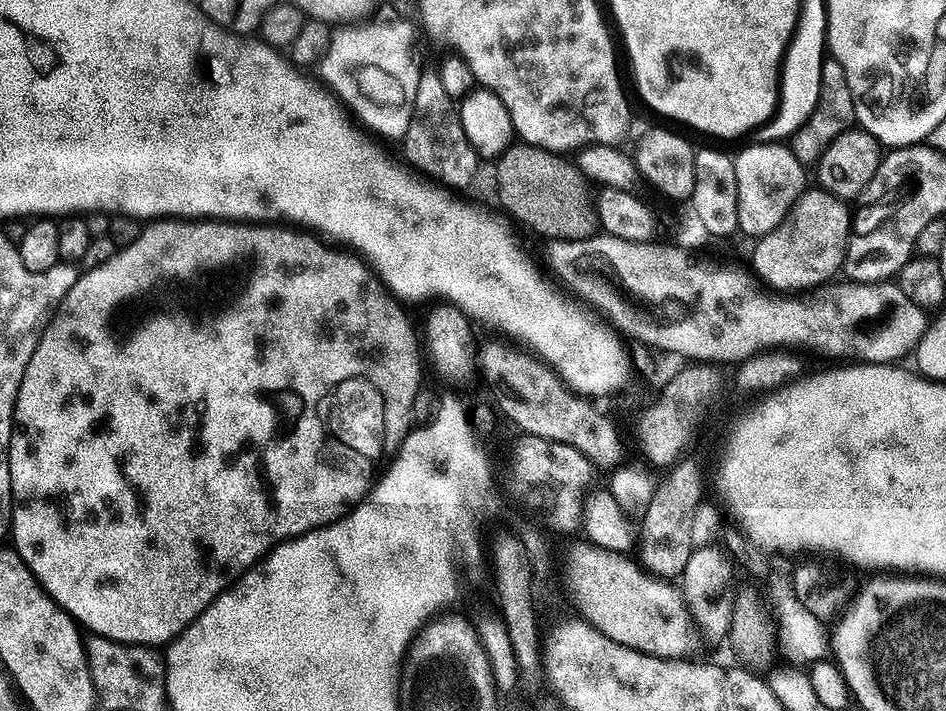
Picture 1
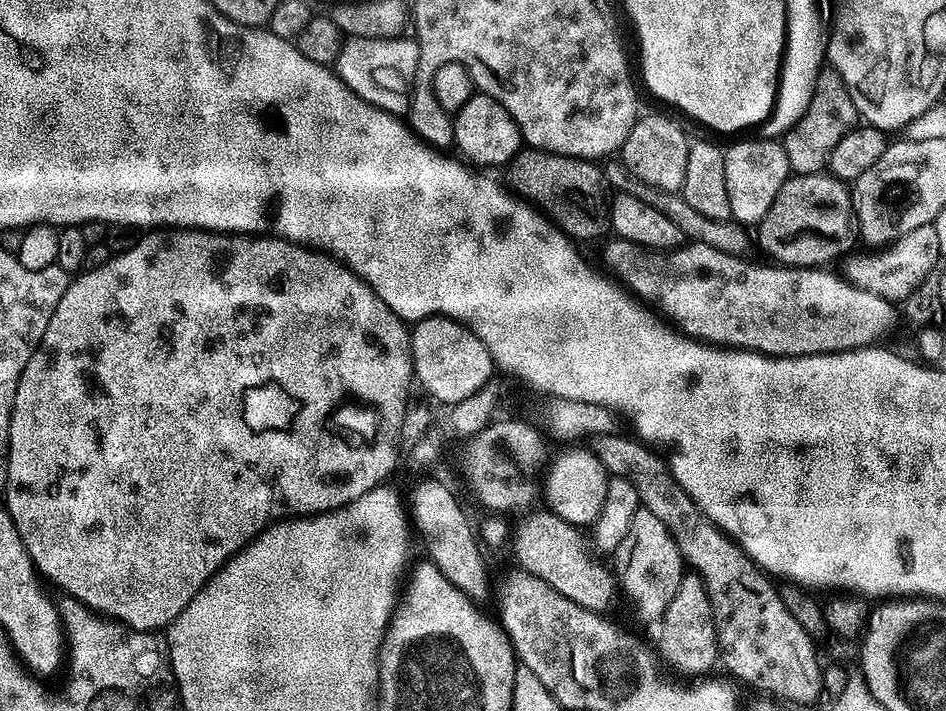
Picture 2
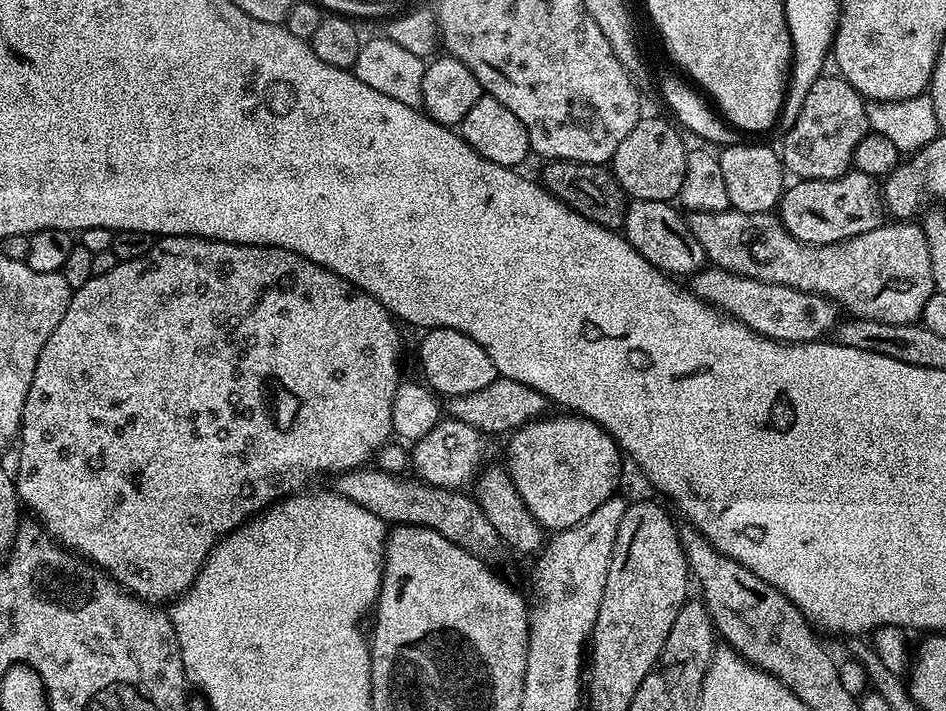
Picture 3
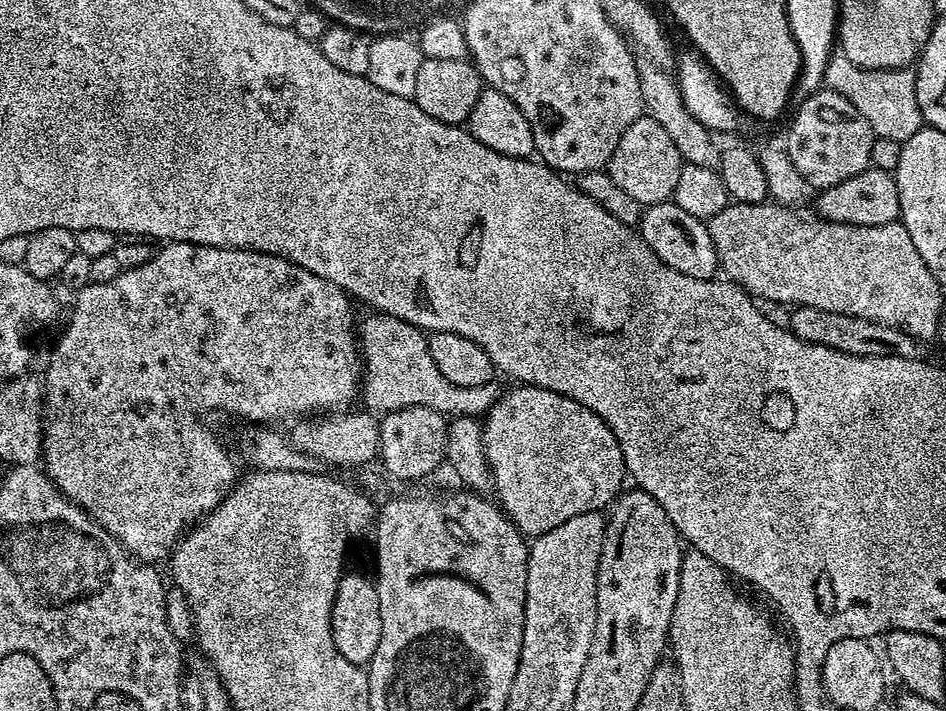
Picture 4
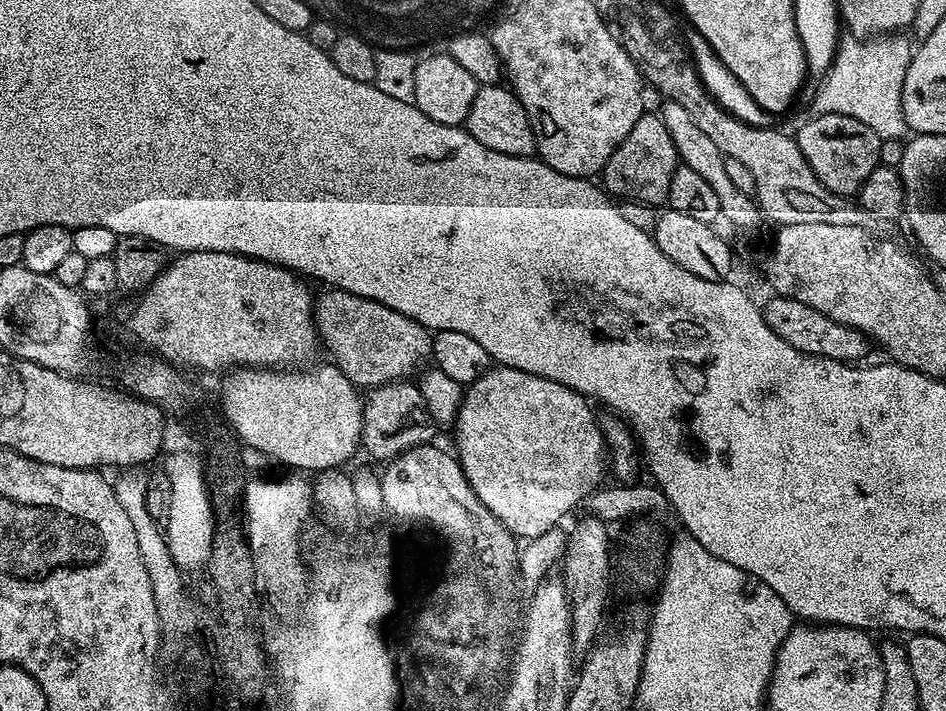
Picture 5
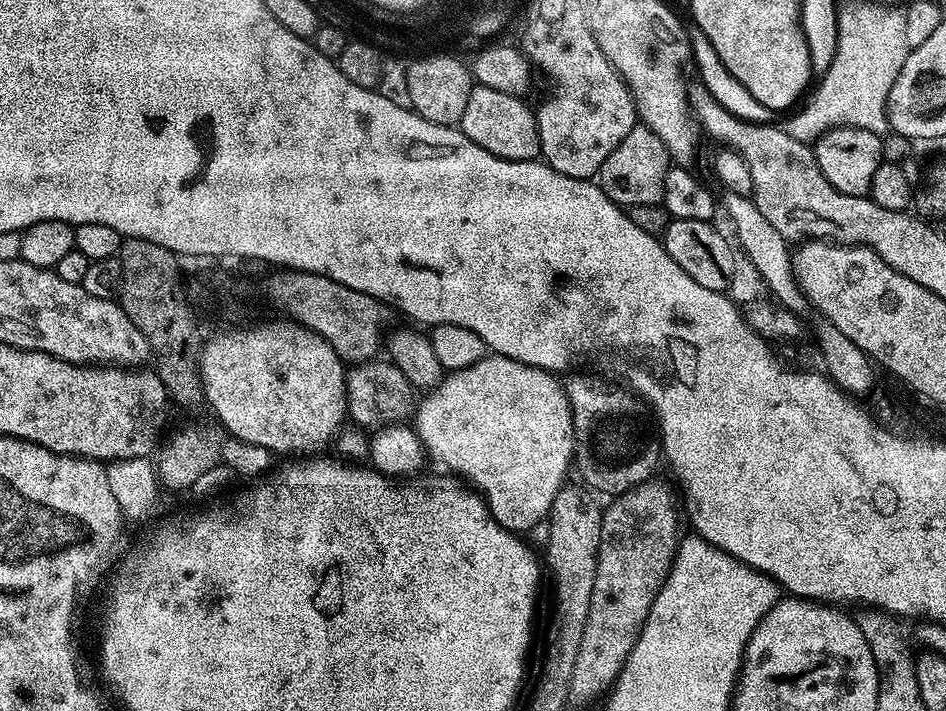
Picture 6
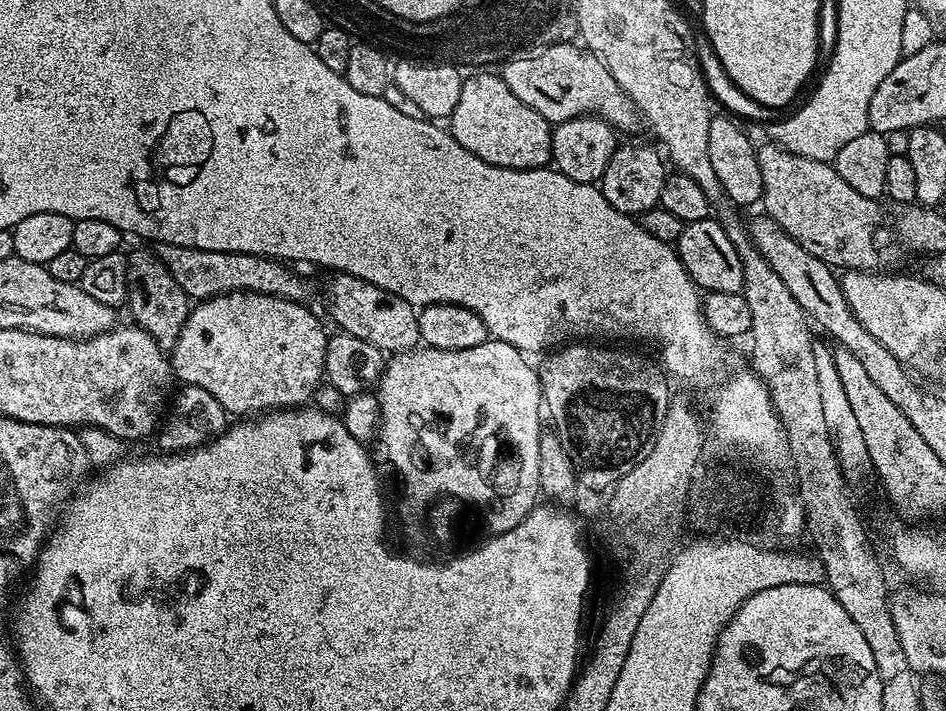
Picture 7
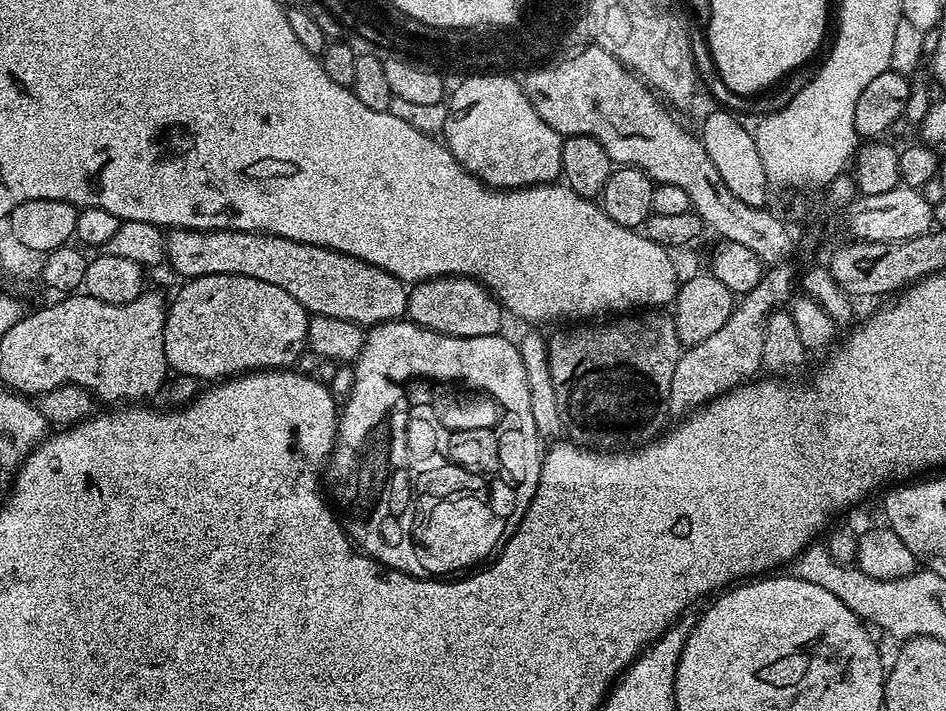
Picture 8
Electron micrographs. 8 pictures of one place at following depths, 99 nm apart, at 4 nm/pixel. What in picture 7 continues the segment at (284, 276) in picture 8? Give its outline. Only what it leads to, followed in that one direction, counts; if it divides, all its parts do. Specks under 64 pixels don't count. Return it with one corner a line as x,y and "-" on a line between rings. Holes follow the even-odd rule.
345,272
335,273
328,284
328,312
339,331
354,334
370,346
378,346
385,354
408,352
421,343
418,334
418,310
406,298
390,294
362,278
354,278

